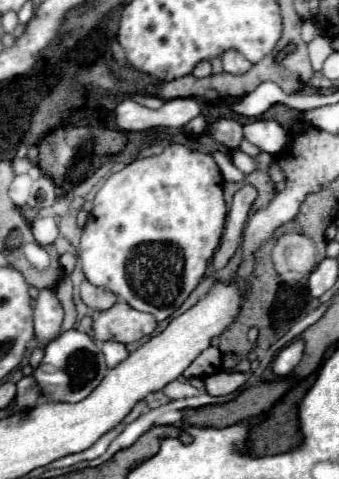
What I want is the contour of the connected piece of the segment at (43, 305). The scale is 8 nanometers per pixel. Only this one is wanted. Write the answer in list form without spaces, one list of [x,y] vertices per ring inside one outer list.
[[[49,288],[39,290],[39,296],[35,298],[33,320],[35,320],[37,342],[51,342],[61,334],[63,306],[57,300],[55,292],[51,292]]]

